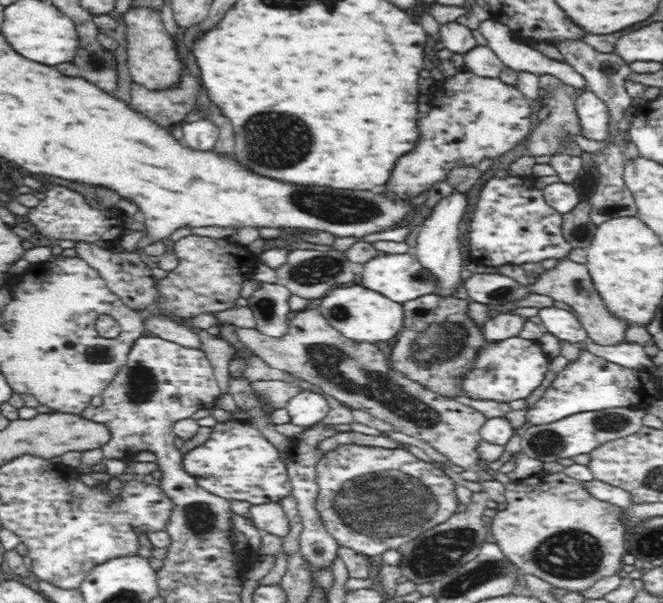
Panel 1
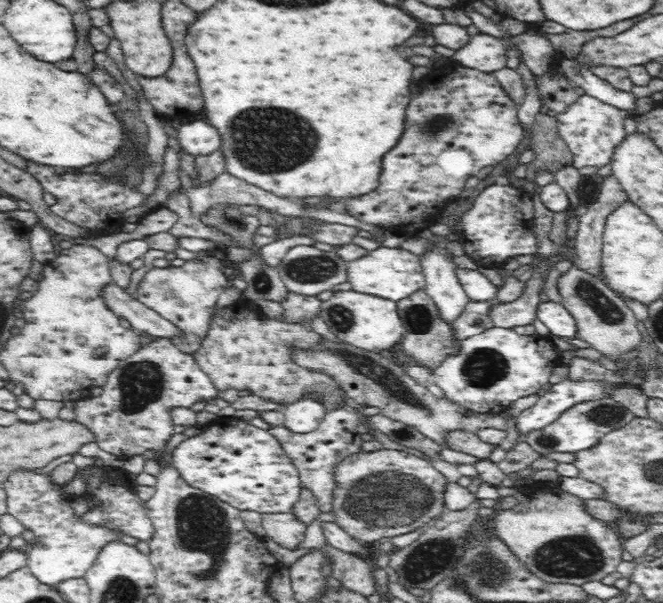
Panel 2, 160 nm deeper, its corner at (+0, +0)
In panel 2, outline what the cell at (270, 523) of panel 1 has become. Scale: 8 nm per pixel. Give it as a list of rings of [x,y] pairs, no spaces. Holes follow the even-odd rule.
[[[294,513],[261,514],[261,518],[265,536],[276,544],[296,550],[304,542],[308,524],[304,524]]]

